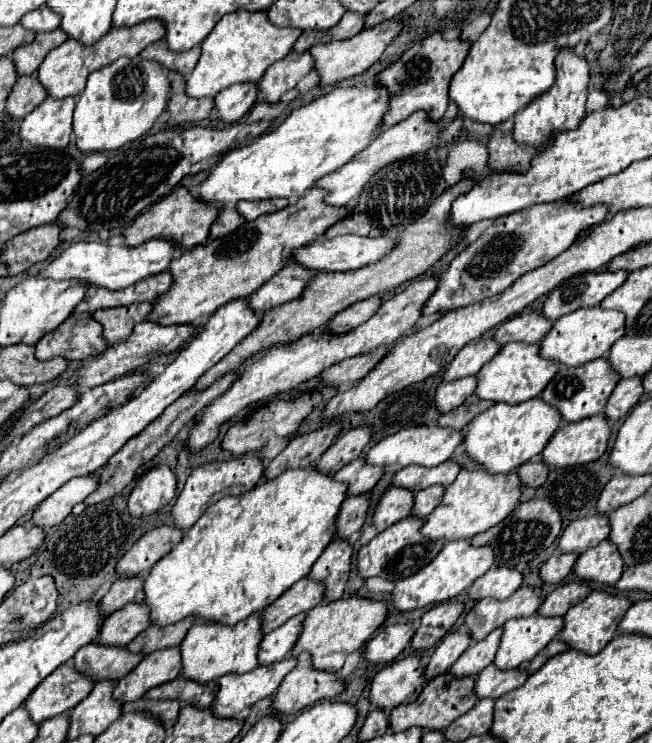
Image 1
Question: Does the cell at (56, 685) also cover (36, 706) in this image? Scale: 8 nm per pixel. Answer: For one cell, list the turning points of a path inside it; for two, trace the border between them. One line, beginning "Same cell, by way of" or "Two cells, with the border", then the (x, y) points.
Same cell, by way of (49, 699)

